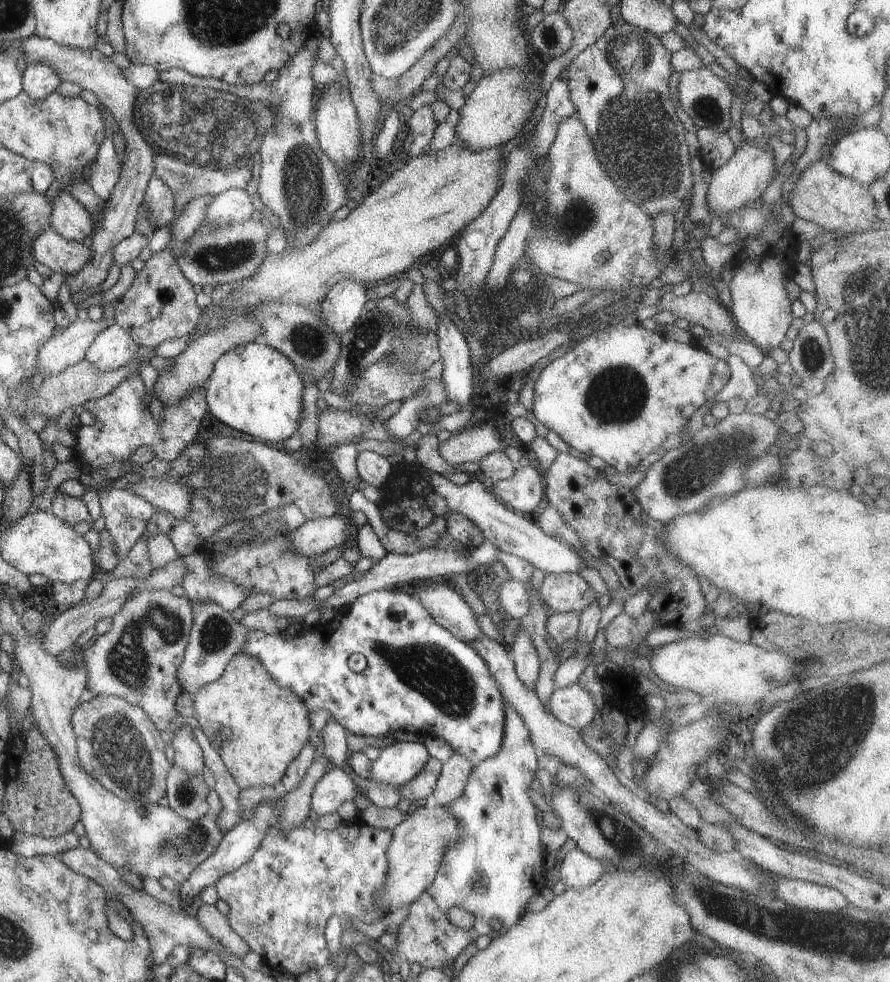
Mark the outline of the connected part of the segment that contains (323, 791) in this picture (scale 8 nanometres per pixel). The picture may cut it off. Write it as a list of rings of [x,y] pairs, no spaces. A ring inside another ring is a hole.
[[[332,766],[313,789],[311,810],[318,817],[329,815],[346,801],[352,801],[360,792],[364,794],[342,768]]]

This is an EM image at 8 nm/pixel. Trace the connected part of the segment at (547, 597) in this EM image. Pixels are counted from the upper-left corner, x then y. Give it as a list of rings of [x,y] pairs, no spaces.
[[[546,573],[543,604],[553,613],[578,613],[593,602],[595,591],[578,574]]]

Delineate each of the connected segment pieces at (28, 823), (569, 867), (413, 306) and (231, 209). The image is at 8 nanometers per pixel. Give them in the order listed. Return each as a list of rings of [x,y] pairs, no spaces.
[[[33,724],[28,732],[20,732],[17,736],[10,737],[7,743],[3,773],[6,792],[1,811],[9,817],[15,832],[45,839],[64,838],[71,833],[76,822],[80,822],[82,808],[78,804],[78,799],[74,798],[74,793],[70,792],[70,788],[66,786],[66,780],[62,778],[62,772],[58,766],[58,756],[55,755],[54,748],[42,736],[41,728],[38,728],[36,724]]]
[[[578,848],[571,849],[558,864],[559,877],[566,888],[588,887],[599,880],[605,871],[602,861],[591,858]]]
[[[414,284],[405,304],[406,310],[410,312],[411,322],[409,325],[411,327],[418,328],[418,330],[426,330],[426,332],[428,330],[437,332],[440,318],[438,318],[438,312],[434,310],[434,307],[428,304],[423,285]]]
[[[231,188],[216,195],[206,208],[207,213],[203,222],[218,228],[218,222],[228,224],[234,220],[250,218],[255,207],[245,189]]]

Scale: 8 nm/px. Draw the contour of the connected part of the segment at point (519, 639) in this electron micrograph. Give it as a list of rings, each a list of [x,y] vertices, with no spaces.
[[[522,624],[520,626],[514,638],[514,644],[509,649],[514,655],[513,665],[520,681],[523,681],[529,688],[533,688],[539,676],[541,661],[533,639],[524,626]]]

